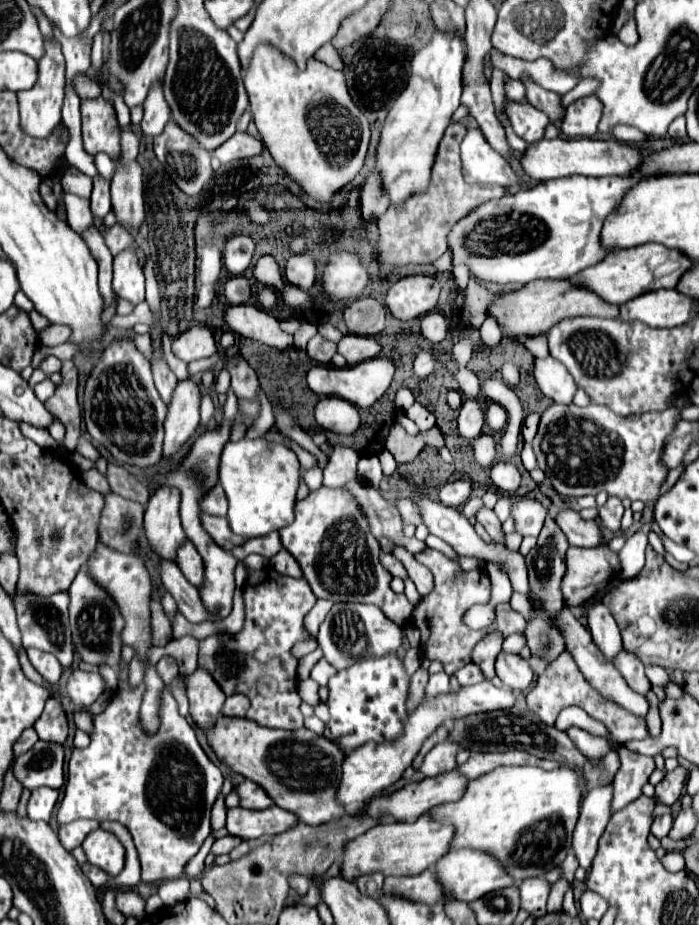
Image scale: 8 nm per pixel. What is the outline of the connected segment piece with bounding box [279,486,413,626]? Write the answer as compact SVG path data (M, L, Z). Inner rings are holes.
M319 488L309 492L305 500L295 504L295 520L287 528L279 530L281 544L289 550L297 562L301 564L303 576L313 588L317 598L333 600L333 602L361 602L361 604L375 604L385 612L389 620L403 626L409 622L411 604L403 594L395 594L389 588L391 574L379 562L379 542L371 536L367 528L367 520L355 504L351 504L351 496L347 492L333 490L333 488ZM333 528L333 542L329 540Z

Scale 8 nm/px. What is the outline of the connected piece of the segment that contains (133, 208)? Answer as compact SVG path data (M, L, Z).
M117 162L117 176L111 180L111 200L117 224L129 232L137 232L145 222L145 200L141 166L137 162L123 166Z

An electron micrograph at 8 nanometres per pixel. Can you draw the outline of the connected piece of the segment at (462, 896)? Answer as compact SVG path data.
M473 848L451 850L447 856L443 856L443 860L439 860L439 866L435 866L435 872L439 872L439 876L443 876L443 884L447 884L451 892L455 892L455 900L465 900L465 902L471 902L487 892L501 890L515 884L507 868L491 852L473 850Z

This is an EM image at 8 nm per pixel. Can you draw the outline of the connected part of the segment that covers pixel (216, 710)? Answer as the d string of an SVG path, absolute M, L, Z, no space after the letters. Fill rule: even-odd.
M197 668L191 676L187 676L187 698L191 704L189 714L193 722L205 732L213 728L221 716L225 696L215 680L211 680L209 672Z

